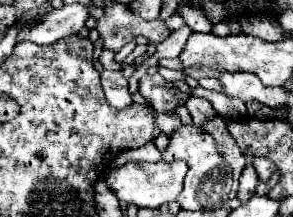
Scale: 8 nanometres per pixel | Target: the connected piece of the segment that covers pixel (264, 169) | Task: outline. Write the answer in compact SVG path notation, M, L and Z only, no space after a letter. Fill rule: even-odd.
M254 159L254 167L258 171L258 177L260 177L260 183L268 183L268 179L272 177L274 173L274 163L270 163L268 159Z

